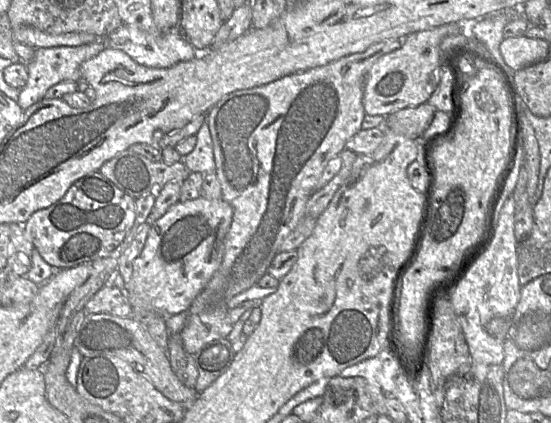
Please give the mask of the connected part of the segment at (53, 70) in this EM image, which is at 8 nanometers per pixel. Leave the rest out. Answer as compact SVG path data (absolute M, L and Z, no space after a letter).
M98 38L92 43L76 47L59 46L35 49L33 59L26 64L28 80L26 85L20 89L17 104L22 110L26 110L43 99L47 90L52 86L64 81L78 82L81 80L80 67L82 63L95 57L106 47L106 38L105 41Z

